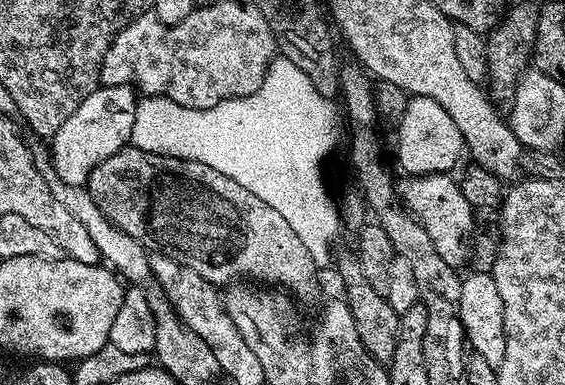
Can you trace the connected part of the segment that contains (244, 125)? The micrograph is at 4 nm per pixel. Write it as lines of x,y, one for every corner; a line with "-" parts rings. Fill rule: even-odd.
277,56
269,64
265,80
261,80
261,84
255,92
249,92
249,96
241,96
240,98
226,98
224,102
213,108
194,110
188,106
177,104
168,98
140,97
136,108
136,119
133,121
130,145
153,154
167,155
171,158
181,158
189,161
200,161
201,164
207,164
214,171
218,171
221,176
227,176
230,180
236,181
237,184
244,185
247,191
253,192
253,196
257,196
257,200
265,200
265,204
269,204
269,208
274,208
279,215
285,216
289,228
293,228
293,232
297,232
297,237
301,239
301,244
305,244
305,248
309,248
311,259
315,261
316,267
323,268
327,261
327,265
332,261
333,250
331,254
331,245
334,244
339,230
341,231
339,208
336,199
331,199
331,194
327,191
326,184
323,183
322,170
323,161
334,152
335,145
339,142
339,114
341,118
341,110
338,105
335,107
335,104
332,99
327,98
321,92
317,92
317,88
313,88
313,80
309,80
309,76
305,76
305,72
301,72
301,68
297,68
297,64
293,64
293,60
289,60
285,56

